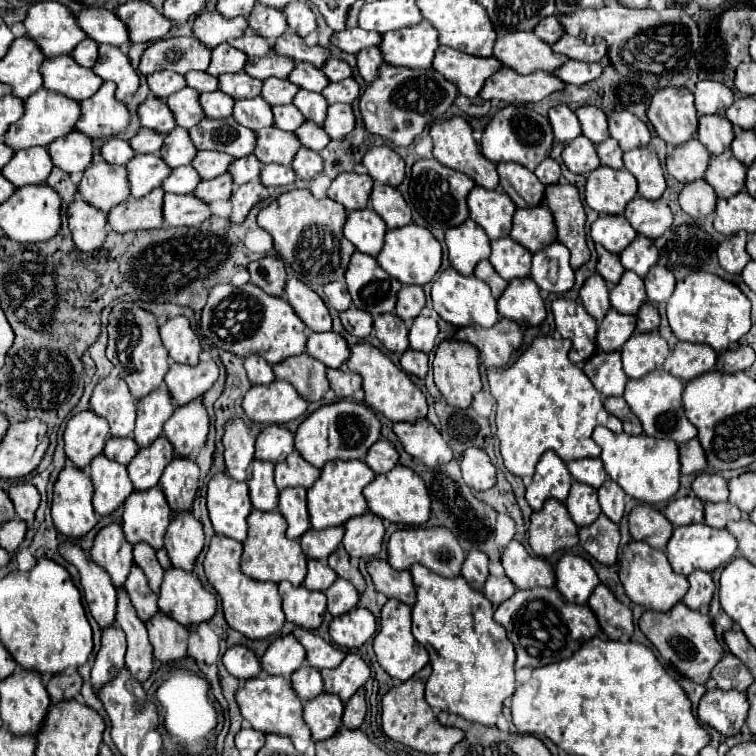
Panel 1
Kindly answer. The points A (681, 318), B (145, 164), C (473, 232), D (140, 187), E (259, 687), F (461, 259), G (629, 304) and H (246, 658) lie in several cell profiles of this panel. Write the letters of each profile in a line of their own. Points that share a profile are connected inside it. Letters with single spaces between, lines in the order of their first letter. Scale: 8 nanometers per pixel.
A
B D
C F
E
G
H

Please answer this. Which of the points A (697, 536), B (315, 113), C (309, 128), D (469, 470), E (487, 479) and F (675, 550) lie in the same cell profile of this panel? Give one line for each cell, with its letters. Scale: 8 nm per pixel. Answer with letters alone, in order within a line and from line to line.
A F
B
C
D E

